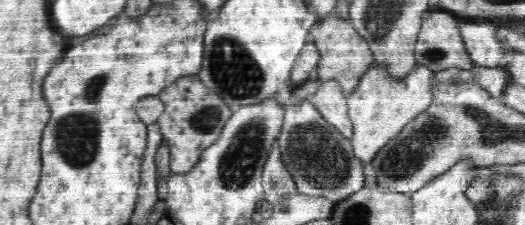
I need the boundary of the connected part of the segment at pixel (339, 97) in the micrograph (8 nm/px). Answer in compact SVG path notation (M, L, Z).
M335 79L322 81L317 91L304 100L315 105L323 118L343 136L348 139L352 137L353 124L348 115L346 93L342 91L341 83Z

